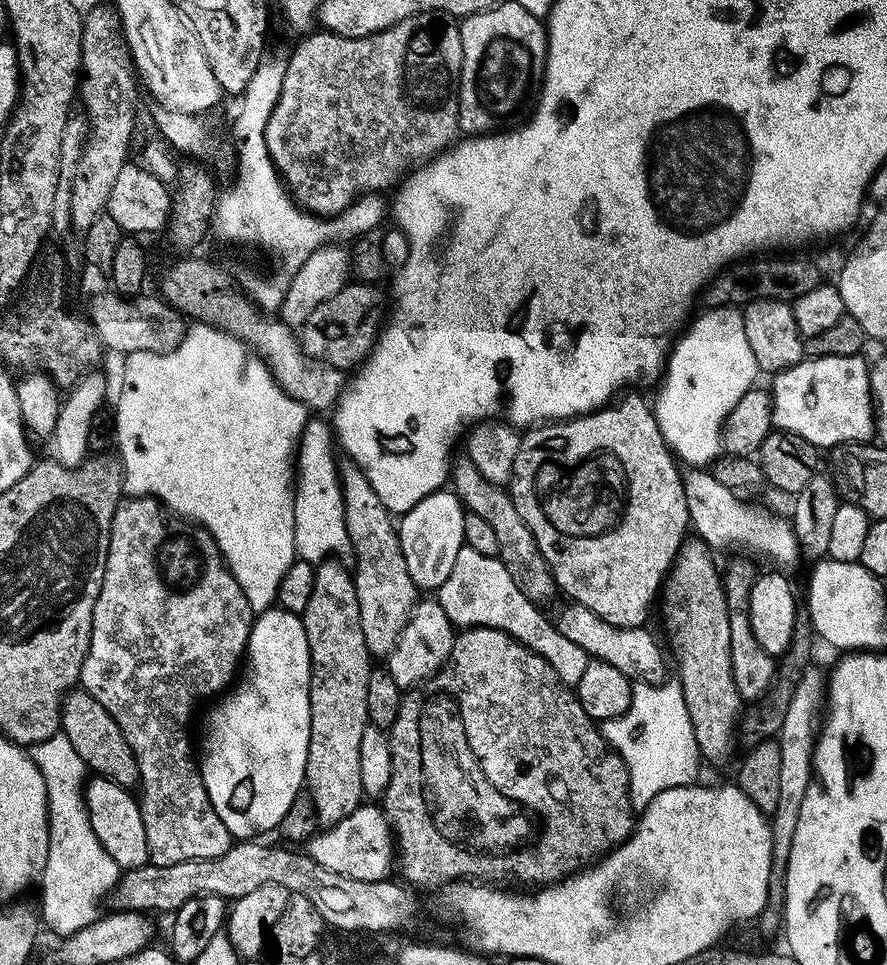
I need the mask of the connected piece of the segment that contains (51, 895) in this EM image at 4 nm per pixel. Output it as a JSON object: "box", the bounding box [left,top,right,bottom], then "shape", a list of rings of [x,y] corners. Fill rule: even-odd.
{"box":[30,734,122,937],"shape":[[[57,734],[46,738],[41,744],[31,749],[30,755],[46,784],[48,795],[48,837],[50,838],[50,850],[46,858],[46,870],[42,877],[40,888],[40,912],[48,923],[52,932],[57,932],[57,937],[73,936],[78,930],[86,925],[92,924],[101,915],[99,908],[100,899],[107,897],[112,889],[116,887],[122,875],[122,869],[106,854],[102,842],[94,834],[90,826],[88,808],[84,805],[84,790],[86,787],[86,769],[82,758],[78,758],[74,746],[63,734]]]}

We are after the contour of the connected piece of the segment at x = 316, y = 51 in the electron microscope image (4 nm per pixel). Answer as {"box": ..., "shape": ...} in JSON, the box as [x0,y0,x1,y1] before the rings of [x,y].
{"box":[264,12,462,218],"shape":[[[422,12],[419,16],[411,16],[386,30],[362,38],[350,38],[327,30],[316,30],[301,40],[304,41],[293,50],[292,57],[284,64],[282,90],[278,94],[278,102],[270,114],[270,122],[266,122],[264,131],[272,164],[279,172],[280,179],[286,185],[292,199],[301,209],[321,218],[335,218],[365,194],[384,194],[387,188],[395,189],[413,170],[427,164],[429,160],[436,159],[441,152],[449,151],[452,145],[457,143],[460,132],[458,85],[462,70],[462,38],[459,23],[455,19],[444,14]]]}

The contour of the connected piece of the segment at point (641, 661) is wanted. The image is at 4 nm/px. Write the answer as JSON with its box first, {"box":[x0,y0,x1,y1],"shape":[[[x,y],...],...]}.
{"box":[554,602,665,684],"shape":[[[575,602],[569,603],[567,606],[569,608],[562,609],[557,616],[554,616],[555,626],[566,638],[574,642],[574,646],[582,646],[582,650],[589,658],[610,662],[610,666],[614,666],[614,670],[622,670],[622,674],[626,674],[630,678],[640,675],[641,681],[650,684],[658,684],[665,679],[664,656],[660,653],[655,638],[648,633],[647,627],[610,626],[610,622],[598,618],[598,614],[594,614],[594,610],[586,610],[586,606]]]}

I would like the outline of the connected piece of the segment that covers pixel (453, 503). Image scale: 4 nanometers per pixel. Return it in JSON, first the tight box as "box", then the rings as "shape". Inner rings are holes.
{"box":[398,490,466,589],"shape":[[[451,490],[432,492],[422,502],[418,502],[409,512],[403,513],[398,520],[402,558],[406,558],[406,570],[415,582],[417,589],[439,589],[446,578],[464,543],[464,518],[466,509]]]}

